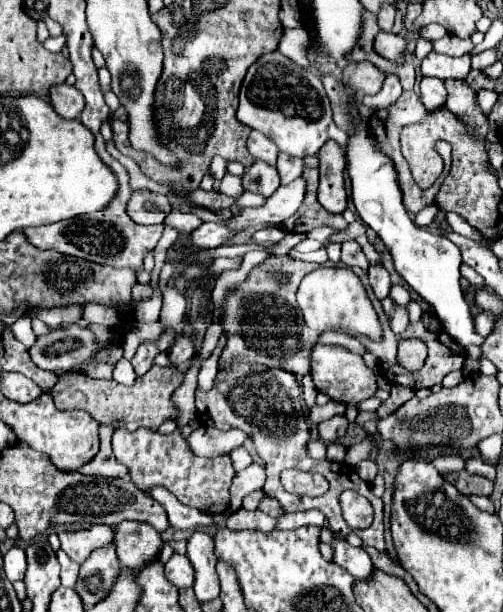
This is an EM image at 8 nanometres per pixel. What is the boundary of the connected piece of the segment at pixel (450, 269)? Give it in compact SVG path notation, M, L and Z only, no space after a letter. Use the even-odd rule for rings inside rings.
M360 118L356 132L348 138L346 158L352 180L352 200L358 210L358 216L384 242L384 246L394 258L398 274L422 300L426 300L434 308L442 328L458 344L482 346L484 338L474 330L474 316L470 314L470 304L466 302L466 296L460 286L460 264L462 264L460 250L448 238L432 234L430 230L422 230L412 222L402 204L402 194L398 190L392 162L380 150L376 150L376 142L368 132L368 118Z

